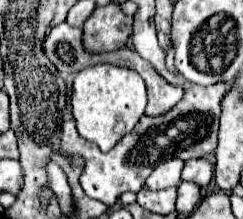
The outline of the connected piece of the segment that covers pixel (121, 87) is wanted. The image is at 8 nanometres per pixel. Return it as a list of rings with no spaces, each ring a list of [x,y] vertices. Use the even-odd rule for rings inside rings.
[[[97,65],[77,73],[73,81],[71,107],[77,121],[77,131],[81,137],[97,143],[103,152],[107,152],[141,119],[147,105],[145,83],[139,73],[131,69],[121,69],[115,65]]]

